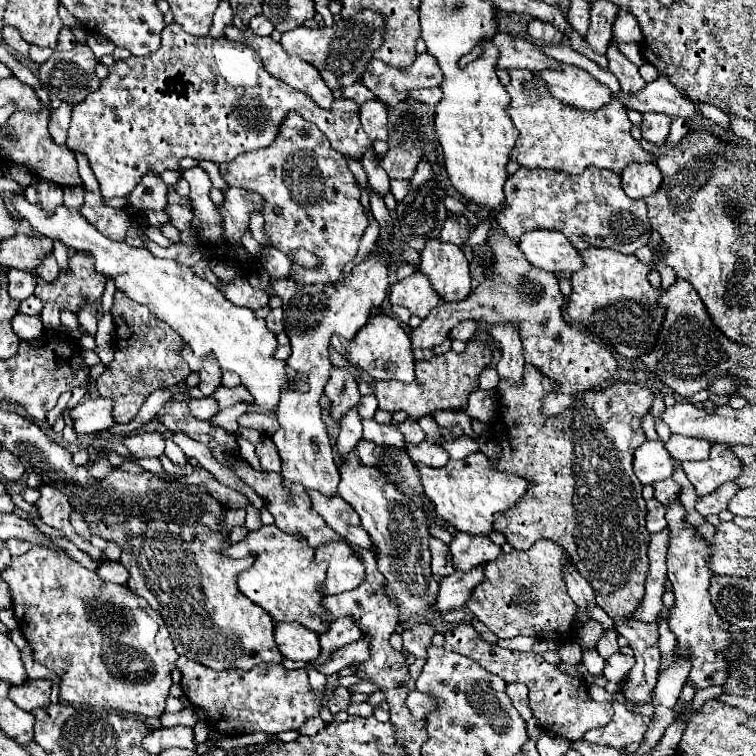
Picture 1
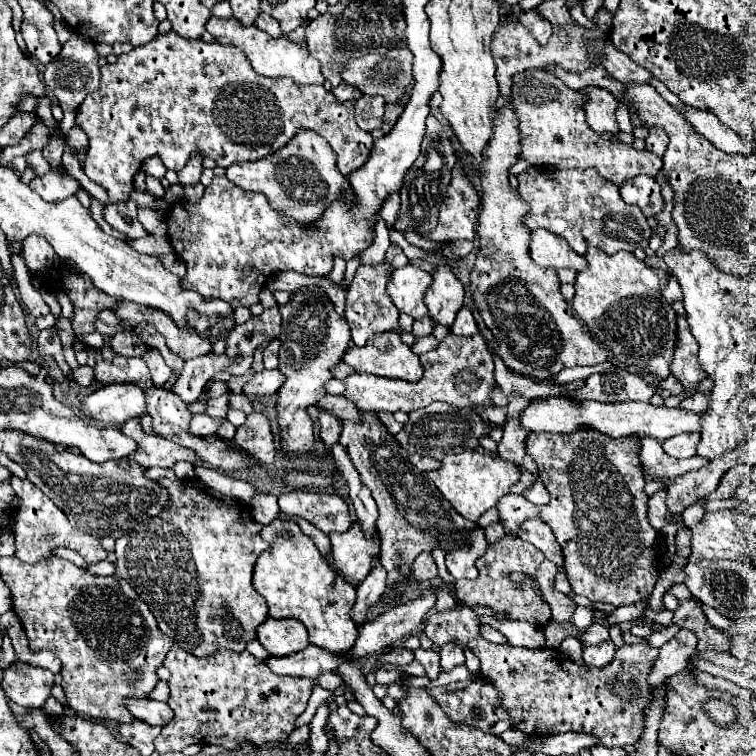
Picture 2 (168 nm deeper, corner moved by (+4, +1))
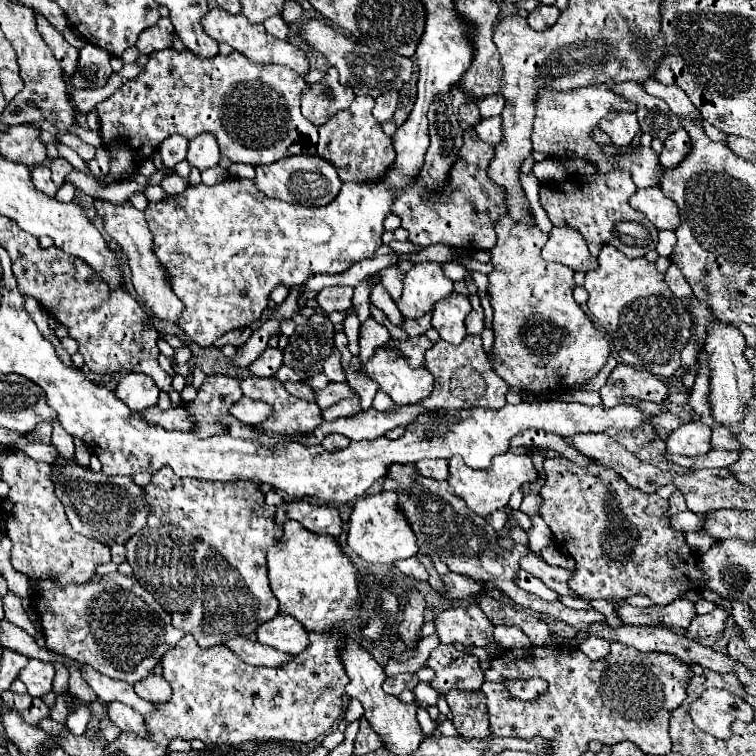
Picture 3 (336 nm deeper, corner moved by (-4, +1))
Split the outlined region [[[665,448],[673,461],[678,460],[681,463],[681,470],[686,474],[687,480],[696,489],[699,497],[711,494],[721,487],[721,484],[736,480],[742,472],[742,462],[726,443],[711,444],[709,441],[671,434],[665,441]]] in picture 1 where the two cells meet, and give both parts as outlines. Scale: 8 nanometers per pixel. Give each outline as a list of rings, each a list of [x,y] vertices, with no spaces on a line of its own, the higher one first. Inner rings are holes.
[[[671,434],[670,438],[665,441],[668,454],[673,461],[678,460],[680,463],[706,460],[706,457],[710,455],[711,445],[709,441],[674,434]]]
[[[713,443],[706,460],[685,461],[681,465],[699,497],[711,494],[721,484],[736,480],[742,472],[742,462],[726,443]]]

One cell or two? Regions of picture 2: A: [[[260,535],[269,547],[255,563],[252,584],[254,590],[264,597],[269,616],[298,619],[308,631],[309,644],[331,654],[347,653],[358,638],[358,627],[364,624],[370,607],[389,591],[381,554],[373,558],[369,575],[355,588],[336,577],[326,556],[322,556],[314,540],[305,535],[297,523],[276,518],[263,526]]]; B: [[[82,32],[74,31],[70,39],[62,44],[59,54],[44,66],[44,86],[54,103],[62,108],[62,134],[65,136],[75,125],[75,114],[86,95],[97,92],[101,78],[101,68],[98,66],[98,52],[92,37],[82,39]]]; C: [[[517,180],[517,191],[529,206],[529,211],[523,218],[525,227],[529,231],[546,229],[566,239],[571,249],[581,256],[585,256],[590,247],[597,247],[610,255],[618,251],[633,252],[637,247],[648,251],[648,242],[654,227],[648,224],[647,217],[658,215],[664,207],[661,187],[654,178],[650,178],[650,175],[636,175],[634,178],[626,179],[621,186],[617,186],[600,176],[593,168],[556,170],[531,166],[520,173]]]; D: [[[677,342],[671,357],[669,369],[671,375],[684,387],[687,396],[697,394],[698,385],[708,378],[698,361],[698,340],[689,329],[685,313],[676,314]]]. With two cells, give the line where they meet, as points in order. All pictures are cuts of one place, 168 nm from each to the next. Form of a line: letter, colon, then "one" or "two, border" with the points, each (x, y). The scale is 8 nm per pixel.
A: two, border (357, 588), (355, 602), (349, 610), (349, 616), (358, 626)
B: one
C: two, border (619, 186), (618, 191), (621, 198), (628, 204), (636, 205), (646, 218)
D: one

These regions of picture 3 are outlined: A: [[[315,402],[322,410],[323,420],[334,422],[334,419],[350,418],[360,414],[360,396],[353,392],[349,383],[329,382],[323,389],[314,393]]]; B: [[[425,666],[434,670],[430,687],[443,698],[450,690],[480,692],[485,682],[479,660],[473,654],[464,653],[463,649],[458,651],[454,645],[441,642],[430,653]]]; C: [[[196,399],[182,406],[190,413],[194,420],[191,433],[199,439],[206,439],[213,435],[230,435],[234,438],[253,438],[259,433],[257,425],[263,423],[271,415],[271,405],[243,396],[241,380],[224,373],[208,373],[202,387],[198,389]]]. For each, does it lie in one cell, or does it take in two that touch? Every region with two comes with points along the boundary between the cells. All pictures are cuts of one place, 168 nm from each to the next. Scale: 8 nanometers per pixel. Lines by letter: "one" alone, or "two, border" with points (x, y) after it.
A: two, border (353, 394), (338, 400), (322, 410)
B: one
C: two, border (242, 395), (228, 410), (240, 422), (256, 426)

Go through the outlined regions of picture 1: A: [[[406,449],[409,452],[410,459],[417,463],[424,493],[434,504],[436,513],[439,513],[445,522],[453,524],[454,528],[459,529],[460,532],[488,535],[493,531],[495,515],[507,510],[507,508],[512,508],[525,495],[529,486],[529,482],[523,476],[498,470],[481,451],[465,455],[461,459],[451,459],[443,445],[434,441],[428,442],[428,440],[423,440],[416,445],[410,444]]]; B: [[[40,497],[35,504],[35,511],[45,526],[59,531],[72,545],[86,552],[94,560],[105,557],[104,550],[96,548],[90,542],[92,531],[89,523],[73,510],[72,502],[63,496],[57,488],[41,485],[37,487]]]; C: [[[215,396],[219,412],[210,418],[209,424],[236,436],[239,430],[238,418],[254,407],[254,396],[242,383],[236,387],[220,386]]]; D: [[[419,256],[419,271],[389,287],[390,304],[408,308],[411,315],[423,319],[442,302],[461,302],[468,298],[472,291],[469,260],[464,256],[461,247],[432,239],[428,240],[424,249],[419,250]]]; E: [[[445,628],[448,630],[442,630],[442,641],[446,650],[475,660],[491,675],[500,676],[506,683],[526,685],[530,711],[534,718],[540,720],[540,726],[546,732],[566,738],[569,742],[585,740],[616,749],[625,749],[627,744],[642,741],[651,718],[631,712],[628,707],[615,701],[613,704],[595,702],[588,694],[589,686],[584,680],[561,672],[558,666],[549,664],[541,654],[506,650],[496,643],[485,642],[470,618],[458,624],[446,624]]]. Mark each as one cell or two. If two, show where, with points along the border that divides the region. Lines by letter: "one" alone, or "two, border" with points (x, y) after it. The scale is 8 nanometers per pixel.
A: two, border (450, 458), (440, 467), (429, 467), (419, 462), (417, 463)
B: two, border (72, 508), (70, 510), (70, 521), (73, 527), (89, 539)
C: two, border (250, 407), (243, 402), (239, 402), (219, 411)
D: two, border (418, 271), (426, 277), (430, 288), (442, 301)
E: two, border (613, 704), (613, 715), (609, 722), (590, 729), (582, 739)

